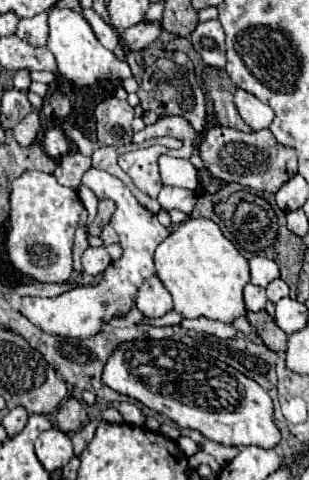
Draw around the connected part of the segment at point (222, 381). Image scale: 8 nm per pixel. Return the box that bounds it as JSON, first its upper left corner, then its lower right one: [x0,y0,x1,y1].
[101,339,281,449]

